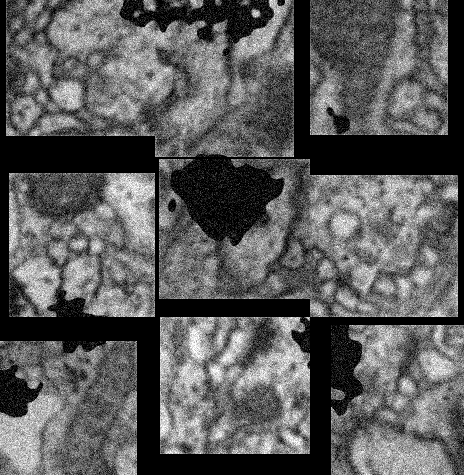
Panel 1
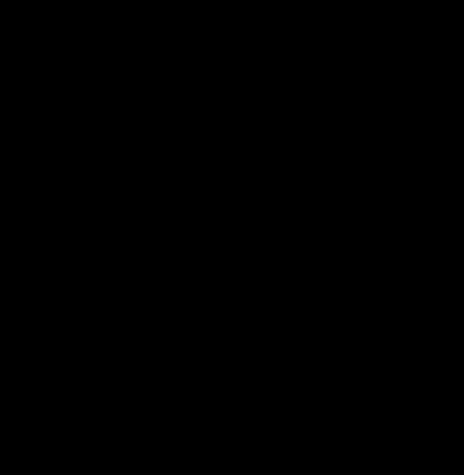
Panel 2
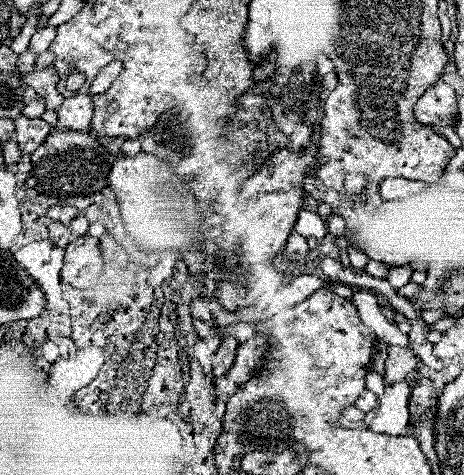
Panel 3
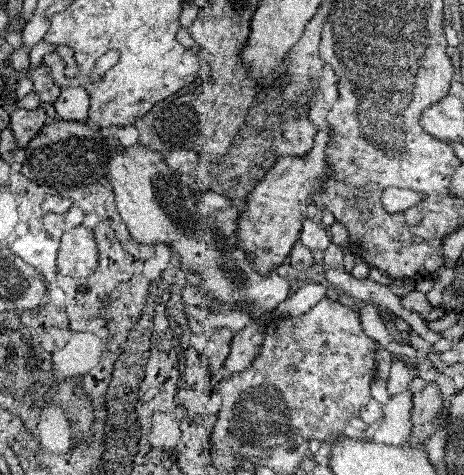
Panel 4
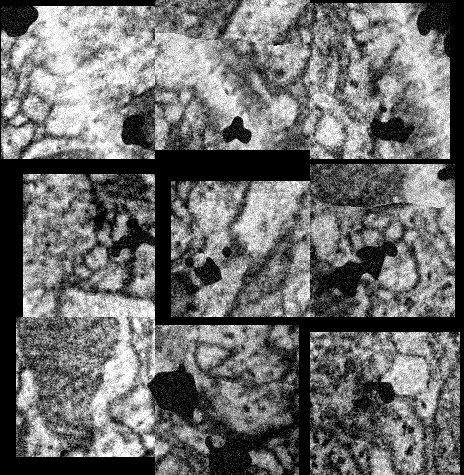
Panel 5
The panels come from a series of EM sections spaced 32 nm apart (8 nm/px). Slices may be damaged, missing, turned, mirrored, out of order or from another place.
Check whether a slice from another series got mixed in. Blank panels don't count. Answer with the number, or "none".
none

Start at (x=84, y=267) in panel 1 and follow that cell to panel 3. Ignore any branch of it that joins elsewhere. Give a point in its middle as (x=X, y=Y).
(x=83, y=265)

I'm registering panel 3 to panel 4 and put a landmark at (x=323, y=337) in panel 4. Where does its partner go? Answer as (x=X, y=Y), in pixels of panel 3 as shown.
(x=319, y=327)

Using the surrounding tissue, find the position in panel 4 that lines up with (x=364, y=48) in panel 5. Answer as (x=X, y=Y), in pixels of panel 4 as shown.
(x=201, y=352)

